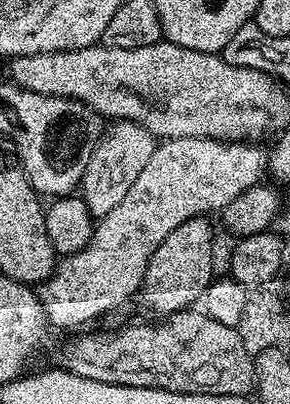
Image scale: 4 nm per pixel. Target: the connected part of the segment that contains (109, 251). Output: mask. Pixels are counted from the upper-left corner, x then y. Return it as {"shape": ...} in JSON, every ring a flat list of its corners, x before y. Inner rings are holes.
{"shape":[[167,138,159,141,157,145,155,145,152,156,148,156,148,164,144,164,144,168,140,168,140,176,136,176,136,184,132,184,132,188,128,188,128,196,124,196,124,200,120,200,120,205,116,208,112,208,112,212,108,212,108,216,97,219,93,240,80,252,65,255,65,257,55,265,54,273,51,274,45,282,41,283,37,295,38,299,42,301,42,311,46,314,47,323,49,323,51,327,80,326,76,328,82,328,85,327,82,326,85,322,90,322,93,318,98,318,101,314,108,313,113,306,120,305,125,298,130,298,133,294,135,297,135,295,141,291,142,281,146,278,148,260,152,256,152,252,156,252,160,240,164,240,168,236,168,232,172,232,172,228,180,228,180,224,184,224,184,220,209,215,211,213,209,210,221,212,228,204,232,204,232,200,236,200,236,196,240,196,240,192,248,192,248,188,259,185,267,173,267,157,268,154,265,149,261,150,258,144,251,144,246,140,241,142,221,142,219,138]]}

